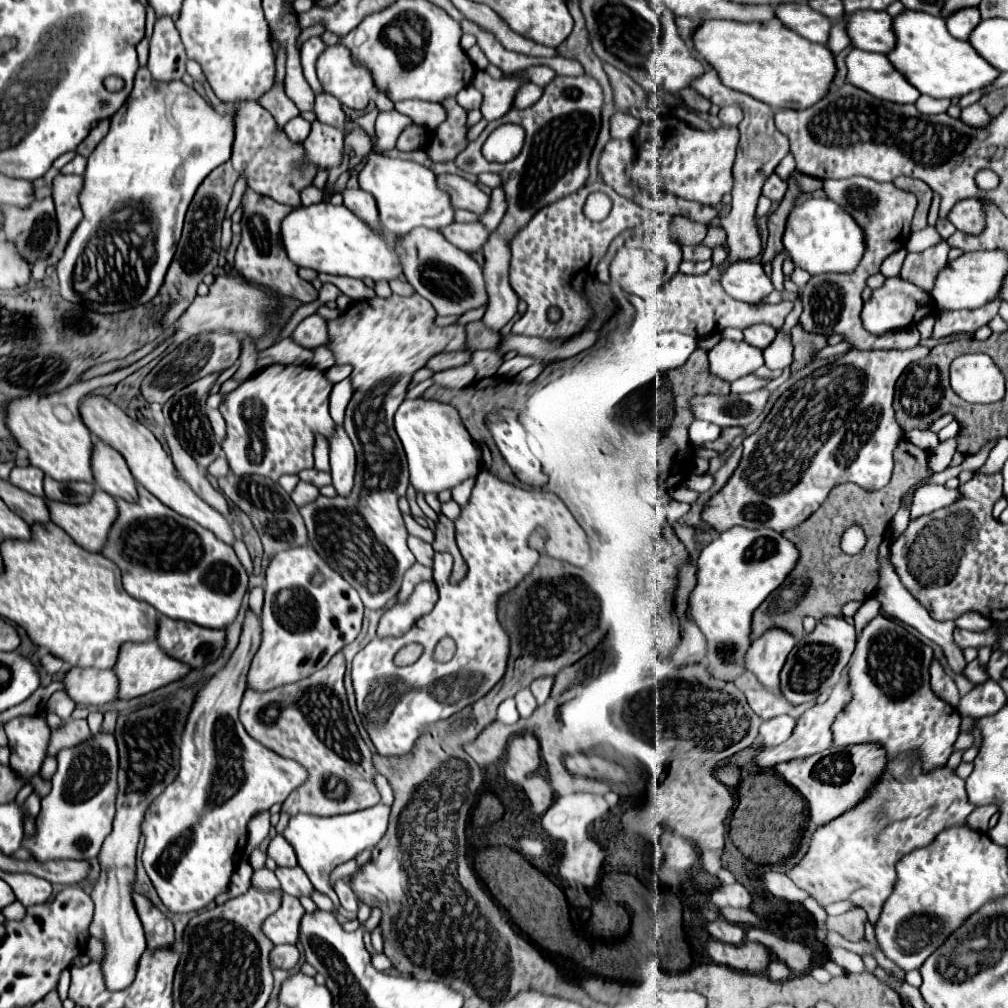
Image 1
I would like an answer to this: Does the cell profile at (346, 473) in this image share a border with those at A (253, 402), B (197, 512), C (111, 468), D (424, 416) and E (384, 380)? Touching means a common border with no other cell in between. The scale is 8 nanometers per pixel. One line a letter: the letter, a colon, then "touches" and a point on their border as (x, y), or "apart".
A: touches (331, 430)
B: apart
C: apart
D: apart
E: touches (355, 463)

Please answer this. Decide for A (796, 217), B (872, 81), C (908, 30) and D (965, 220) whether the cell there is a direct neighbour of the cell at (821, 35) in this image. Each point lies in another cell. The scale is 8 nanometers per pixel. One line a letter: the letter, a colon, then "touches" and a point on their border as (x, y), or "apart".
A: apart
B: apart
C: apart
D: apart

